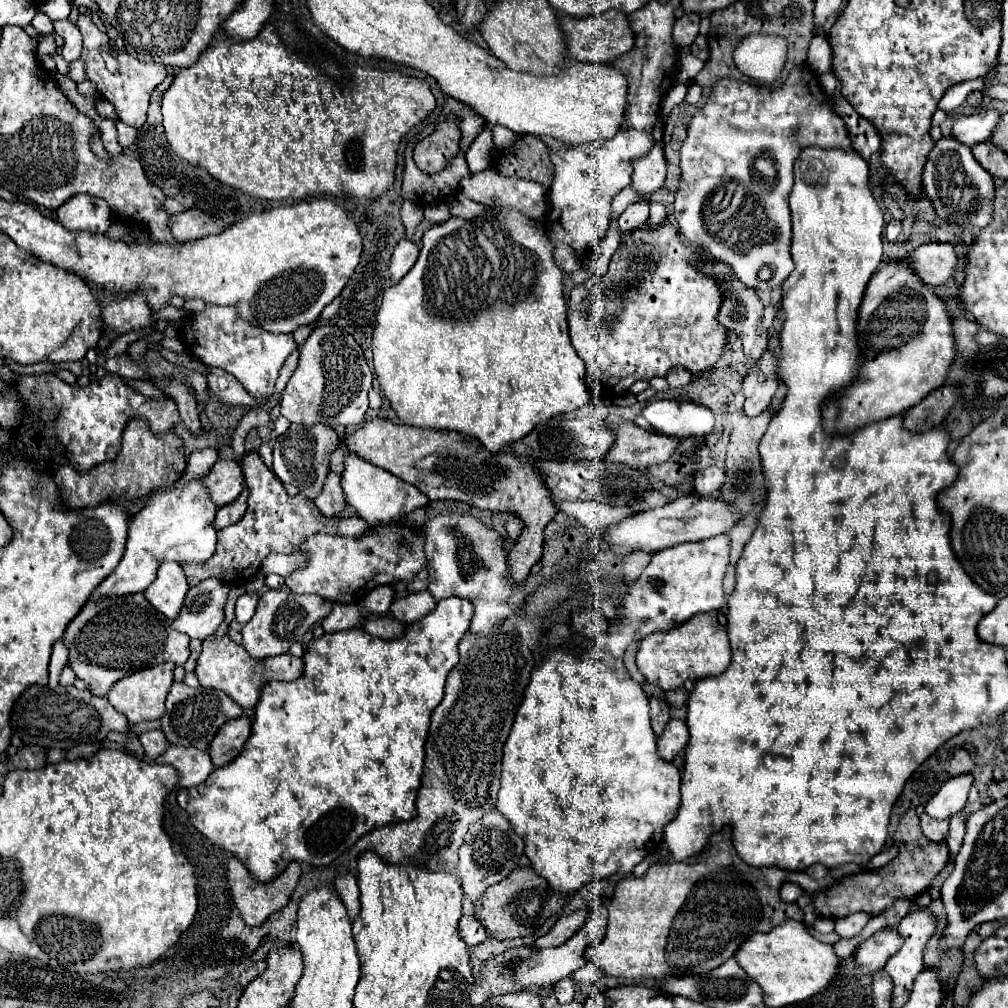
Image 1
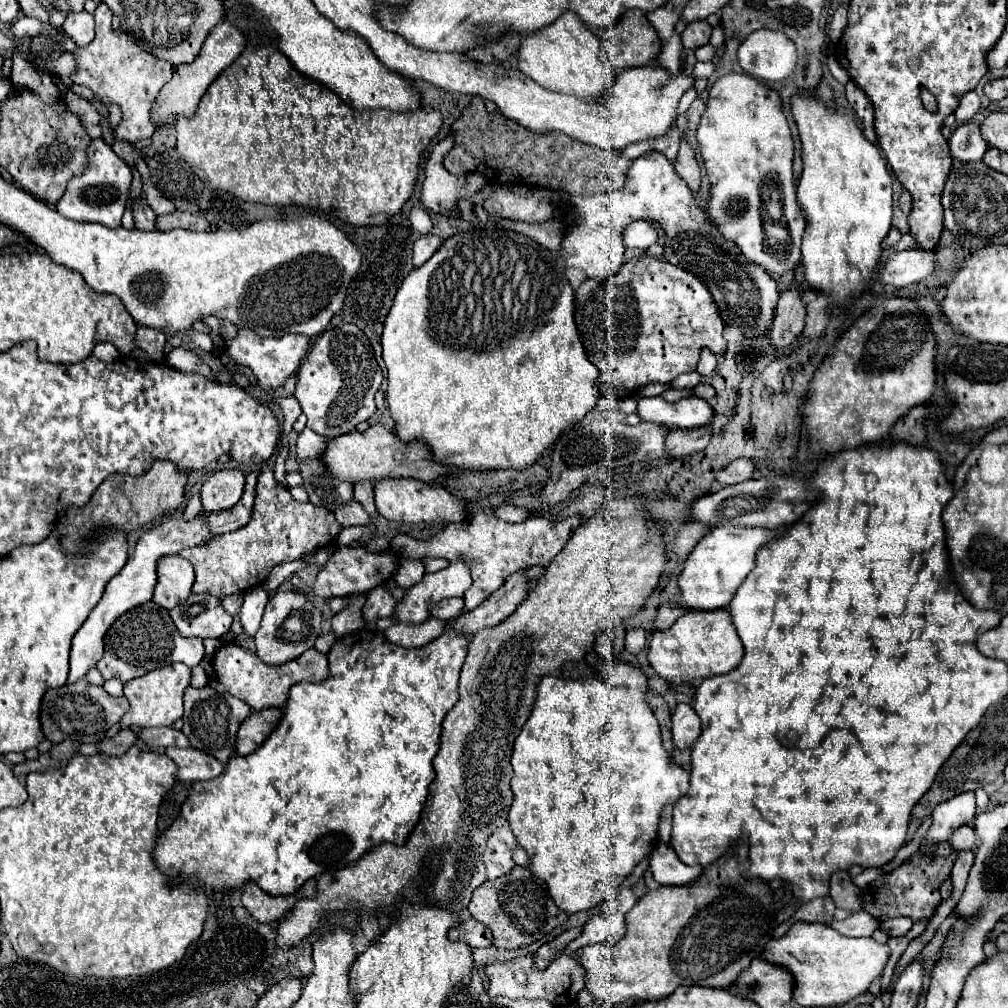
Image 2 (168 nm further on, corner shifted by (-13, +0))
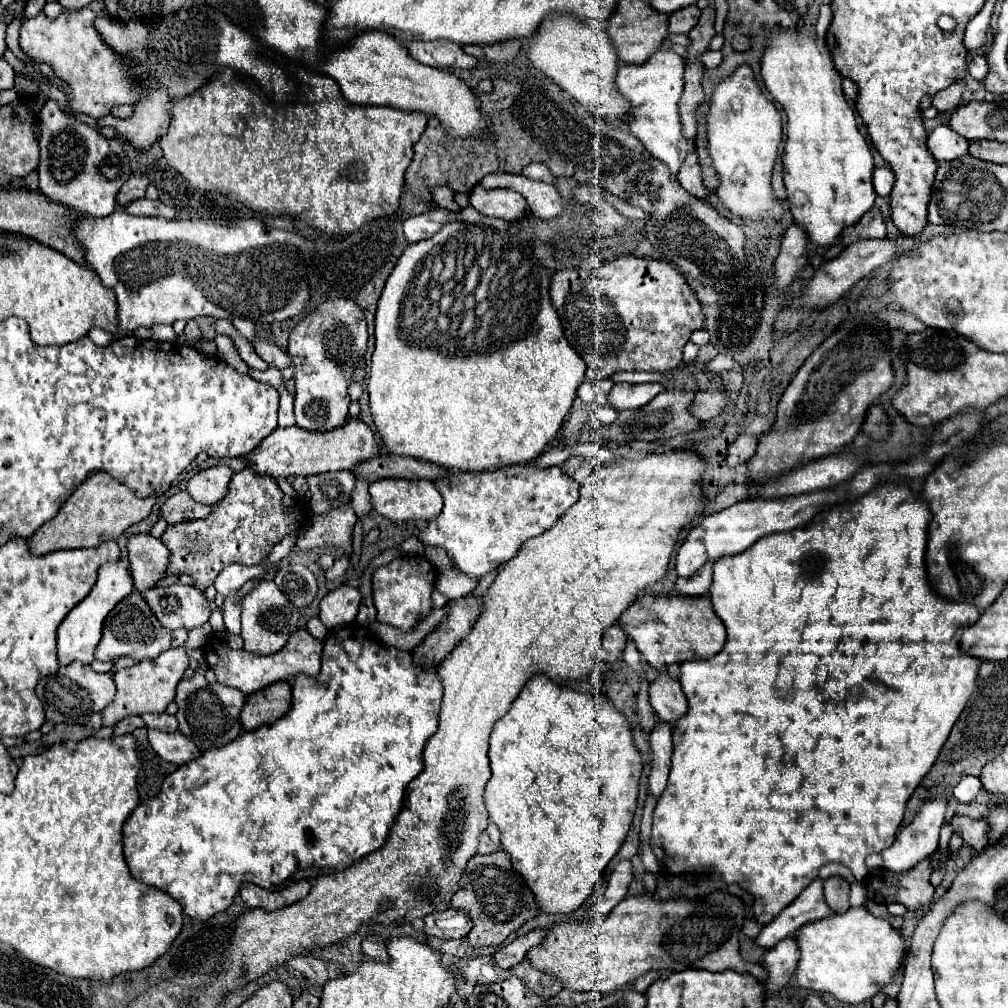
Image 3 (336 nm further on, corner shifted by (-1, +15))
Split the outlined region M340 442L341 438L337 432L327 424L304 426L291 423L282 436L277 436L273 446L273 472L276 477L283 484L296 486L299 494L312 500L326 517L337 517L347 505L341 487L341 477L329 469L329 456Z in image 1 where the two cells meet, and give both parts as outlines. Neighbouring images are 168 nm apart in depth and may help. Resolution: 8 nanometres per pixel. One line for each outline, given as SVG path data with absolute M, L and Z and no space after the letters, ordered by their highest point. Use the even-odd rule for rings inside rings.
M291 423L282 436L277 436L274 443L273 472L280 482L296 486L300 495L313 501L322 491L325 476L329 472L329 456L340 442L341 438L337 432L327 424L316 423L313 426L304 426Z
M329 469L325 476L322 491L318 493L314 504L321 514L326 517L337 517L346 507L347 503L341 487L340 475Z

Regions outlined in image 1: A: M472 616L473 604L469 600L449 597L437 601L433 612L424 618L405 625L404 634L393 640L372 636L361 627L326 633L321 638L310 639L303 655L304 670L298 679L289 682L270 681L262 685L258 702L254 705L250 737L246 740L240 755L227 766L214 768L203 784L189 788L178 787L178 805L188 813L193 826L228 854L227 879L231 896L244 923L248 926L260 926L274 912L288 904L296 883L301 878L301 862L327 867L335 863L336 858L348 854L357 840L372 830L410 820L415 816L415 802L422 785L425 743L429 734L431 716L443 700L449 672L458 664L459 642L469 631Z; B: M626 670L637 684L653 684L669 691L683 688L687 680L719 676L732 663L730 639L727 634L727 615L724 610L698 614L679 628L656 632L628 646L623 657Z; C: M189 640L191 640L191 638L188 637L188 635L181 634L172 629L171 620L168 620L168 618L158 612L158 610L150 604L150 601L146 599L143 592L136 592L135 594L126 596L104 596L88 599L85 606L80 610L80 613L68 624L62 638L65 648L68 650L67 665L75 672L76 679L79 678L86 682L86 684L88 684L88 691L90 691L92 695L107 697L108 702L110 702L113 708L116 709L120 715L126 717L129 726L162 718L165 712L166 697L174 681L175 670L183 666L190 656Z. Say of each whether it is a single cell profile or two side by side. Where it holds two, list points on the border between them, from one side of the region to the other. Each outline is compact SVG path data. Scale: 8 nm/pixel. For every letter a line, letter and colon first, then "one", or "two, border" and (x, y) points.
A: two, border (228, 854), (235, 855), (258, 880), (271, 879), (293, 860), (299, 863)
B: two, border (639, 642), (634, 661), (637, 669), (647, 681)
C: two, border (178, 666), (168, 660), (138, 669), (118, 679), (107, 691), (107, 696)

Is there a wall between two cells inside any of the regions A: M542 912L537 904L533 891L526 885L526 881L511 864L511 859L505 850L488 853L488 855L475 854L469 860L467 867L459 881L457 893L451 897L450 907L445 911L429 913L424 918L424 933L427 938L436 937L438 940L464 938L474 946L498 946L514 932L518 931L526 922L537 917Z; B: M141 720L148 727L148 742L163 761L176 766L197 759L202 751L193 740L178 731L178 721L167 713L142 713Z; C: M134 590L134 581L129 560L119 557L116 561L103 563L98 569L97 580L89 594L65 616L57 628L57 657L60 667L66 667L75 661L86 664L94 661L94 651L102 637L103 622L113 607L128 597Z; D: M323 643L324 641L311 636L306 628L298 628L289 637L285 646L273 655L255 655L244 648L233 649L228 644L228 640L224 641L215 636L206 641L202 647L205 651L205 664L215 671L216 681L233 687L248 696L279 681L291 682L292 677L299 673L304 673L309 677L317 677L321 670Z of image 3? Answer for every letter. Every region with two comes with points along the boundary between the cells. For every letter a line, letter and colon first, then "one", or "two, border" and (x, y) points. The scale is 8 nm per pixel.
A: two, border (450, 906), (460, 908), (472, 923), (464, 938)
B: two, border (148, 729), (152, 727), (165, 731), (177, 730)
C: one
D: one

